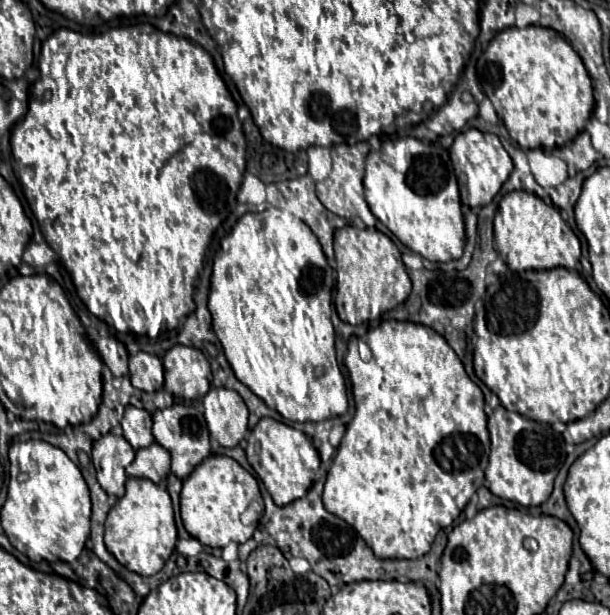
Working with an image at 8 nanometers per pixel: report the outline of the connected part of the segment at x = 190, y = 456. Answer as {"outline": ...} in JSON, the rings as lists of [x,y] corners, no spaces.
{"outline":[[[173,405],[167,409],[159,409],[153,413],[153,437],[159,445],[163,445],[171,453],[171,471],[179,477],[185,479],[205,457],[211,455],[211,445],[209,445],[209,431],[207,423],[201,411],[189,405]]]}

